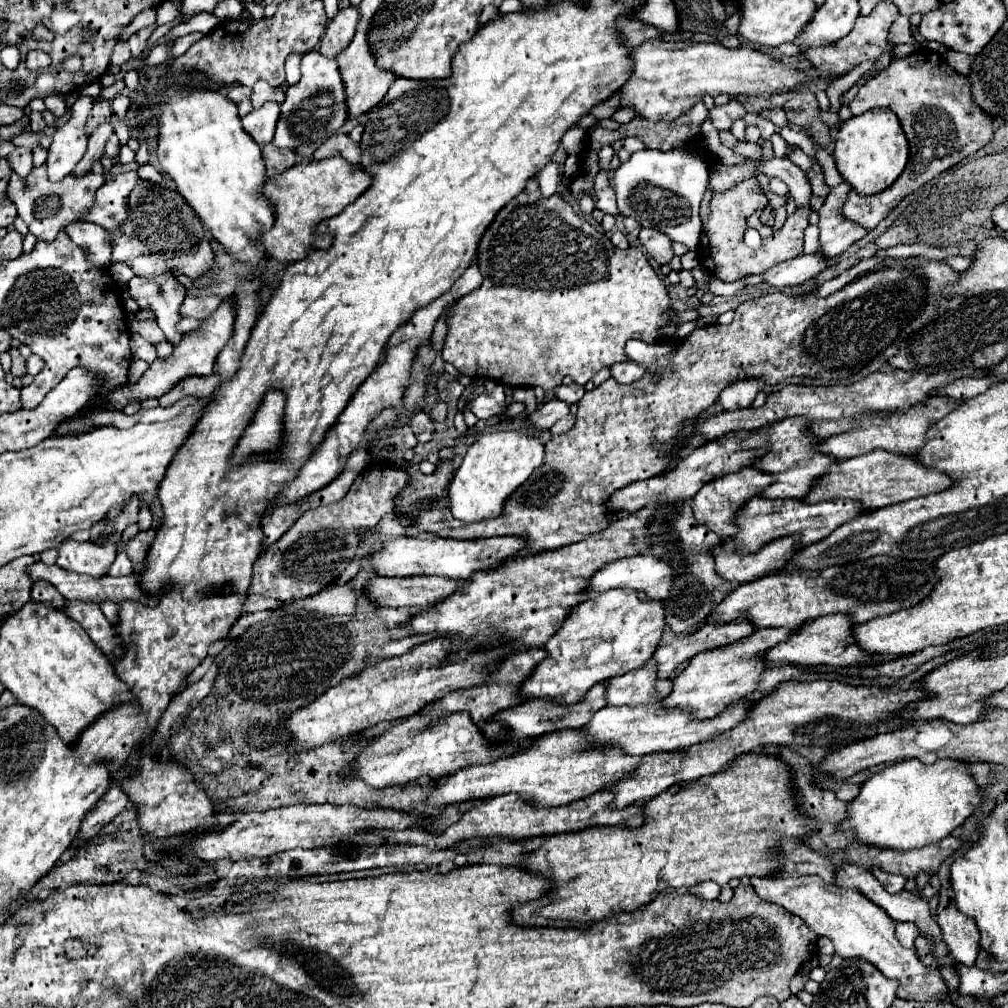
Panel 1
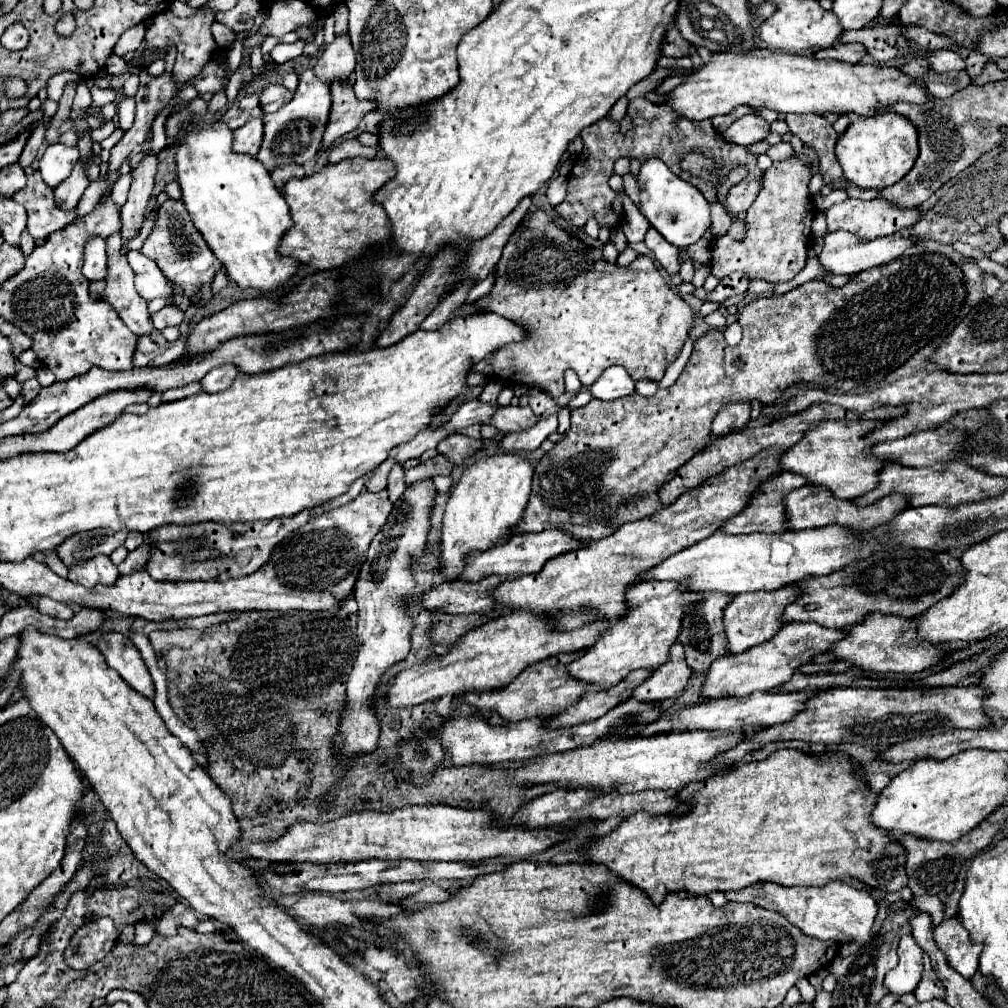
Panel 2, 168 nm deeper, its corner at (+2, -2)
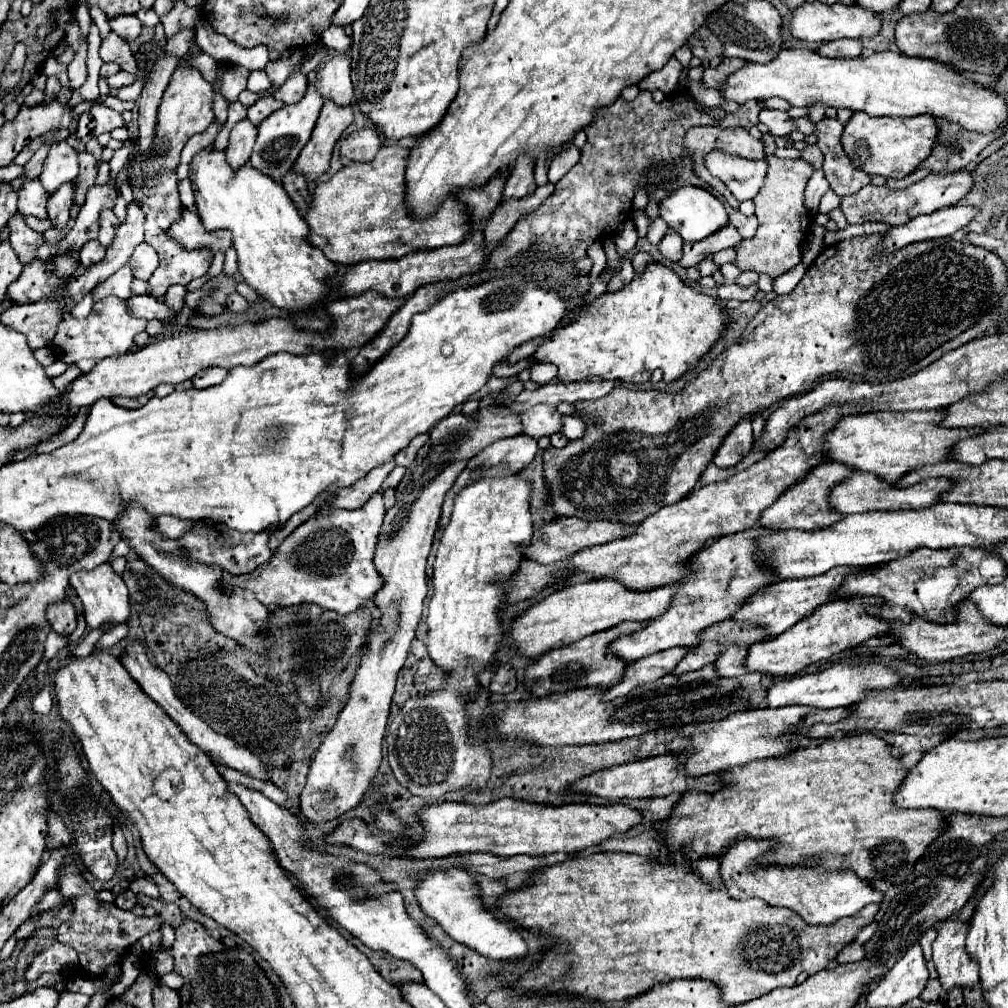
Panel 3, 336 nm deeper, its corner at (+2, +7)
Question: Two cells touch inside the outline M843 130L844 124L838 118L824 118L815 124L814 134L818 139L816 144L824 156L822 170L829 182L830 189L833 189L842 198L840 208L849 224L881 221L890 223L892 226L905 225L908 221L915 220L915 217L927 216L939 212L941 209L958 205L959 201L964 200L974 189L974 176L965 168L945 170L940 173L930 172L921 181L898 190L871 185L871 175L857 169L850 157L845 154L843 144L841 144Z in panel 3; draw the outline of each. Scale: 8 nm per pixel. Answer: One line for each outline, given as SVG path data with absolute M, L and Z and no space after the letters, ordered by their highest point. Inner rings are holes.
M824 118L814 127L818 139L816 144L824 156L822 170L830 189L841 198L854 195L871 183L871 175L857 169L845 154L841 144L843 130L844 124L838 118Z
M965 168L945 170L940 173L930 172L921 181L898 190L886 186L866 185L854 195L842 198L840 208L849 224L881 221L892 226L900 226L915 220L915 217L927 216L941 209L958 205L959 201L964 200L973 189L974 176Z

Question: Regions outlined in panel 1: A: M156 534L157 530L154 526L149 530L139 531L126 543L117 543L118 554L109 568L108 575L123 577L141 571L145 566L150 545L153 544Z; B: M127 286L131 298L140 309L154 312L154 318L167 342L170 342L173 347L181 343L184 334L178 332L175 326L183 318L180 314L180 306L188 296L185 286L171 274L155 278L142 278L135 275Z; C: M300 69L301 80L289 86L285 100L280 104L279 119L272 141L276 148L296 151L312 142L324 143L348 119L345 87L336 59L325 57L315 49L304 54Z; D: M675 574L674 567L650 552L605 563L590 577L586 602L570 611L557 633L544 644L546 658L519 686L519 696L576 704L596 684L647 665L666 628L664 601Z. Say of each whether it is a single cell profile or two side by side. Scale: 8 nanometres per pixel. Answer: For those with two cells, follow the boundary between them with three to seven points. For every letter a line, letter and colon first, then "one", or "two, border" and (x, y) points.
A: two, border (118, 552), (122, 551), (129, 558), (135, 571)
B: one
C: one
D: two, border (586, 599), (614, 587), (629, 587), (632, 590), (642, 591), (650, 599), (663, 601)

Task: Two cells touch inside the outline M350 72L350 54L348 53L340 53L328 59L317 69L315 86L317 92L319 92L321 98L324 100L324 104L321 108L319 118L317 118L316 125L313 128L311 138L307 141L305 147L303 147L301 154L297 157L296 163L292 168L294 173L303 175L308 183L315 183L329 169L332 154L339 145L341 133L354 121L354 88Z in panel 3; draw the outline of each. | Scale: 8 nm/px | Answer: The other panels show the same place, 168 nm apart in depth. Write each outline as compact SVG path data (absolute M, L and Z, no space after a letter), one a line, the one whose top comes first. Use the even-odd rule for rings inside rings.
M340 53L328 59L317 69L315 86L323 100L332 100L338 107L353 105L354 88L350 77L350 54Z
M324 100L311 138L297 157L293 172L303 175L308 183L315 183L326 173L341 133L354 121L354 113L353 105L338 107L332 100Z

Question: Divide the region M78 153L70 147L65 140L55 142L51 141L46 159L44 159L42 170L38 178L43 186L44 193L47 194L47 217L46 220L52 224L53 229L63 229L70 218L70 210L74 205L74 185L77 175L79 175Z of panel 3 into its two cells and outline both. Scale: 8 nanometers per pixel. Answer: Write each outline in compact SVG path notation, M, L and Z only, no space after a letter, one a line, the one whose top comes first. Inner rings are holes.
M65 140L51 141L46 159L38 178L47 196L54 196L55 192L66 183L72 183L79 175L78 153Z
M66 183L55 192L54 196L48 196L46 220L52 224L53 229L63 229L70 218L70 210L74 205L74 185Z

